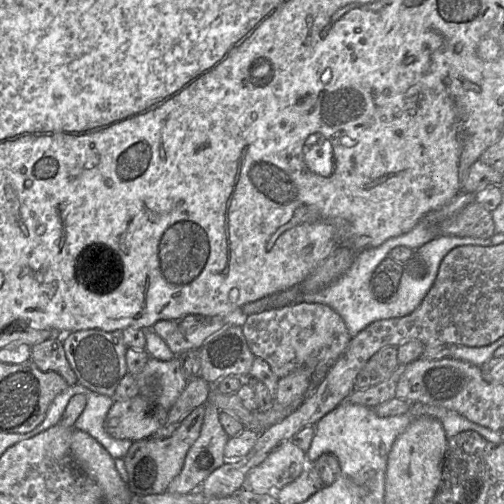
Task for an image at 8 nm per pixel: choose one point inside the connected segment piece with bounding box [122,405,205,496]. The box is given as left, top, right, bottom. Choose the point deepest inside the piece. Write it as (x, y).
(152, 464)

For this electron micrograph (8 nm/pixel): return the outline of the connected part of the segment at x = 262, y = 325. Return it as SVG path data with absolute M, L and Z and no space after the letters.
M293 303L254 313L245 318L241 327L252 353L265 360L279 378L309 364L315 369L313 386L326 376L352 338L342 317L321 303Z

